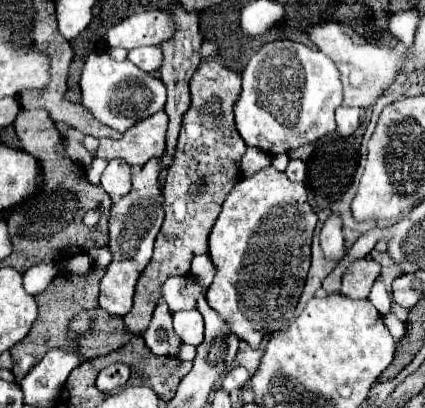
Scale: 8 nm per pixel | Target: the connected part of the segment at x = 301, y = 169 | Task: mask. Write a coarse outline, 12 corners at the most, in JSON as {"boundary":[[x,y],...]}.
{"boundary":[[290,160],[286,176],[292,182],[304,182],[306,164]]}

